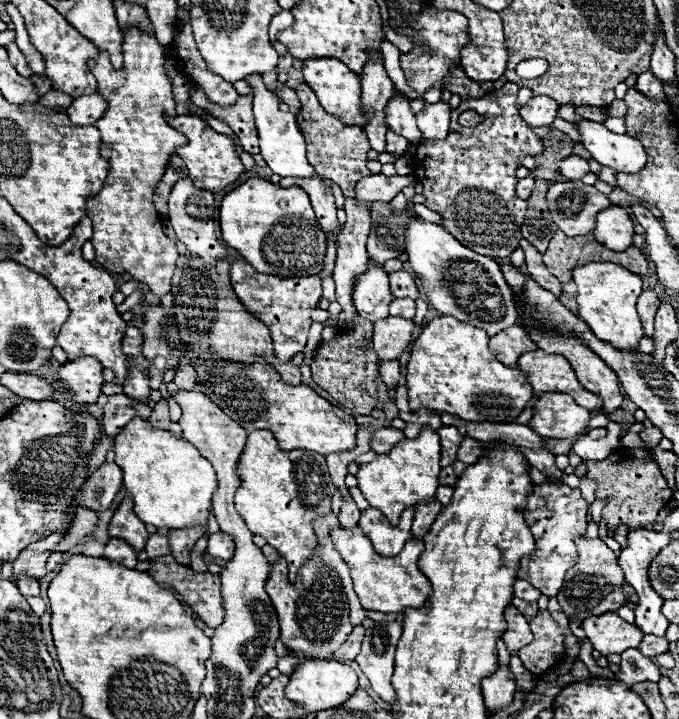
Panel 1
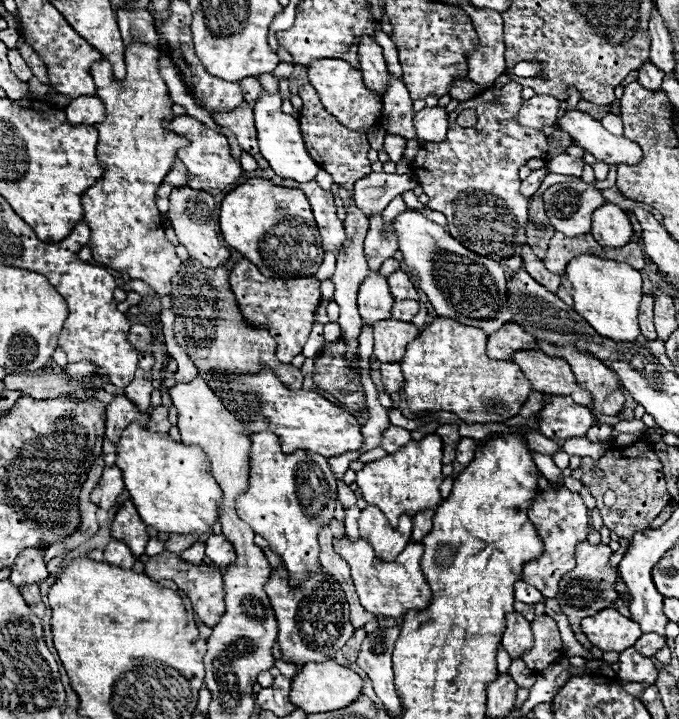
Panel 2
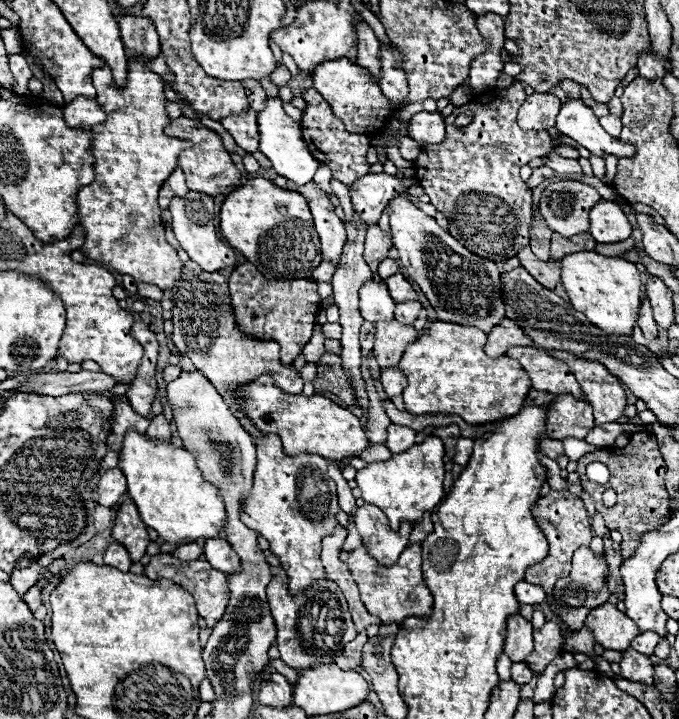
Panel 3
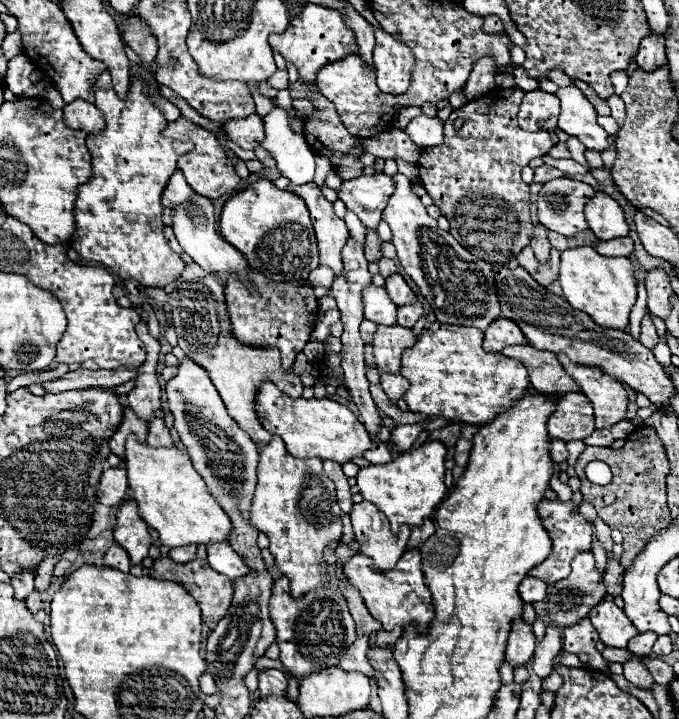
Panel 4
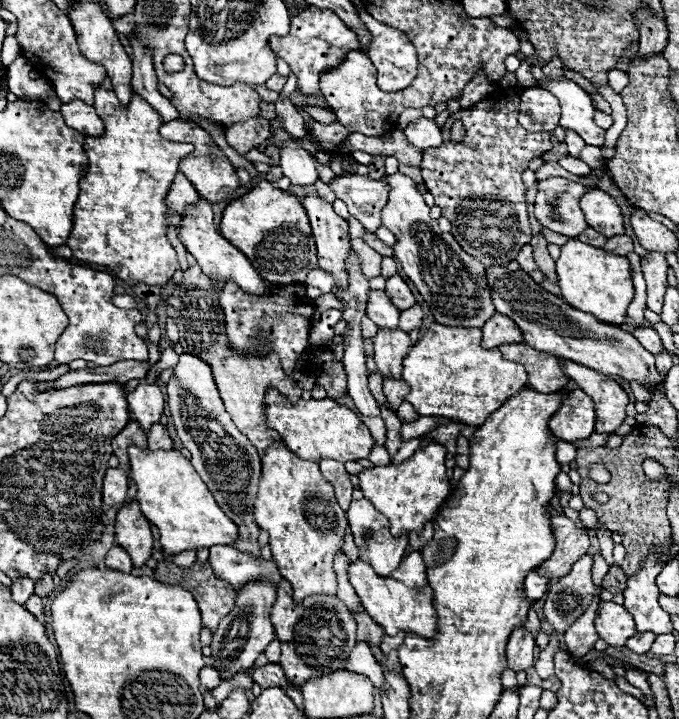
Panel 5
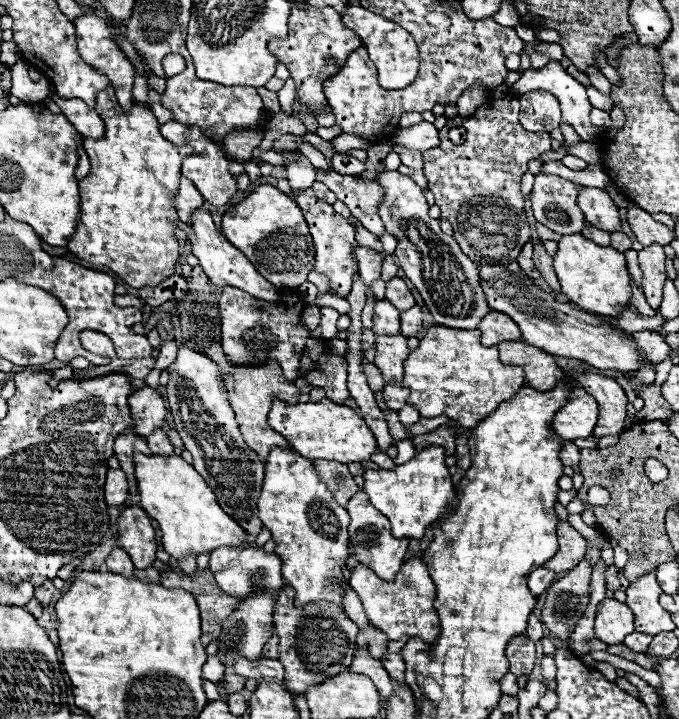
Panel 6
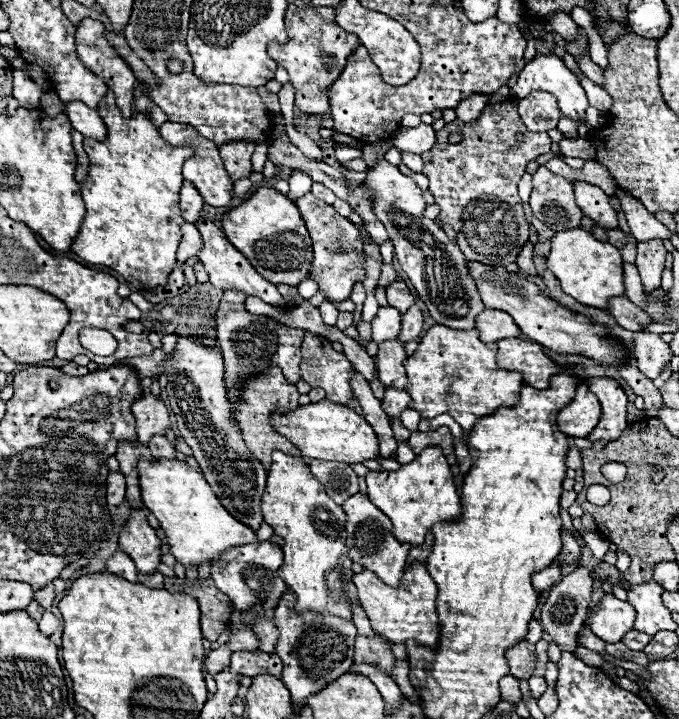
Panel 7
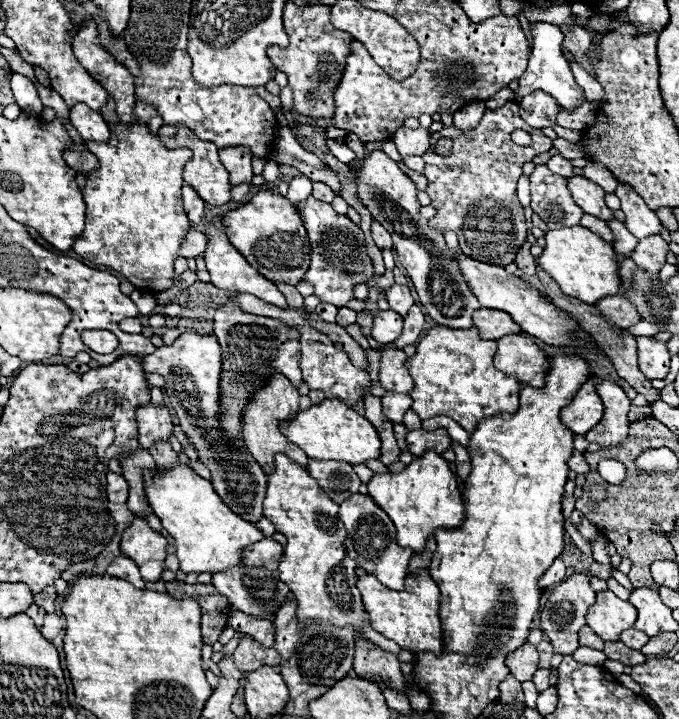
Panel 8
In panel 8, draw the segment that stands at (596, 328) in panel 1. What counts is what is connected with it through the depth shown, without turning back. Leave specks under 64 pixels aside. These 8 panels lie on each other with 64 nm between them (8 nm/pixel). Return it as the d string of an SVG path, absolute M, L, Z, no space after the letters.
M584 226L548 230L544 238L544 252L536 258L536 262L550 278L554 278L554 282L562 288L564 294L592 304L608 294L620 292L620 276L612 244L604 242L600 236L596 236Z

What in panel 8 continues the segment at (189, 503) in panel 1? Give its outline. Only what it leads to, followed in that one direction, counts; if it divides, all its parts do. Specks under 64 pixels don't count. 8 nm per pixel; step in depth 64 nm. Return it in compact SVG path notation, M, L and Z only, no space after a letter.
M176 464L170 470L164 470L164 472L154 470L154 472L144 474L144 480L146 480L148 502L150 502L152 510L154 510L154 514L162 520L164 530L174 538L176 556L180 560L180 572L184 572L184 574L190 574L190 572L194 572L194 574L200 574L200 572L216 574L216 572L234 568L234 566L240 564L240 560L244 556L244 546L260 542L264 538L262 530L254 522L242 520L238 514L234 514L220 500L220 496L214 492L212 484L208 480L204 480L202 476L198 476L190 466Z

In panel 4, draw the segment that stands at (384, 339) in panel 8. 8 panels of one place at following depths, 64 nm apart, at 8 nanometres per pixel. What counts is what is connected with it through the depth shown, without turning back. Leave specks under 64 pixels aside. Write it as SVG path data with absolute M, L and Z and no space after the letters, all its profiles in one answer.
M368 286L364 288L364 318L376 322L378 326L396 326L398 306L388 298L384 288Z

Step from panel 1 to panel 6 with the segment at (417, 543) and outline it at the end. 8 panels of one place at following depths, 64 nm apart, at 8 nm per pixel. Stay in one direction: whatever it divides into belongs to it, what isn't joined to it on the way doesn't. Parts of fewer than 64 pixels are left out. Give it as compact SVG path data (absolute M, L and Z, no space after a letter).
M410 558L396 576L396 582L384 582L368 570L368 566L360 564L356 570L352 570L350 586L360 596L366 616L374 628L384 632L390 640L406 638L420 638L428 644L432 644L440 634L438 614L434 610L434 598L436 598L436 586L426 570L426 564L420 558Z

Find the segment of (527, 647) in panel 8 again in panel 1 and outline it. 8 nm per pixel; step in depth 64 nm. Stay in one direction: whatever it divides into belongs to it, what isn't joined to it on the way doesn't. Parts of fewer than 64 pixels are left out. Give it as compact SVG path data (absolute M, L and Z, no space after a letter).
M510 606L506 610L506 622L508 622L508 628L506 628L502 640L508 648L508 652L516 654L520 648L524 648L532 642L532 632L528 628L528 620L514 606Z

